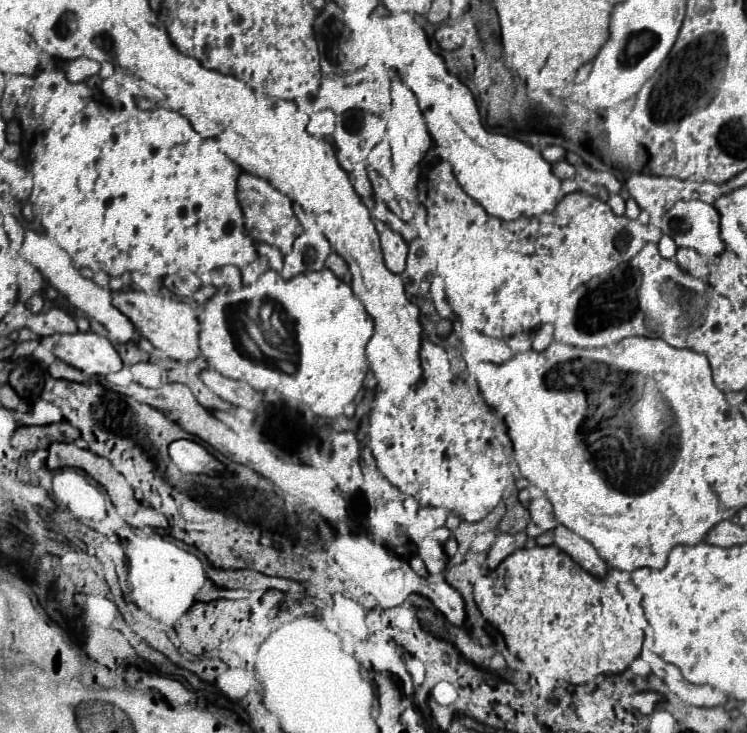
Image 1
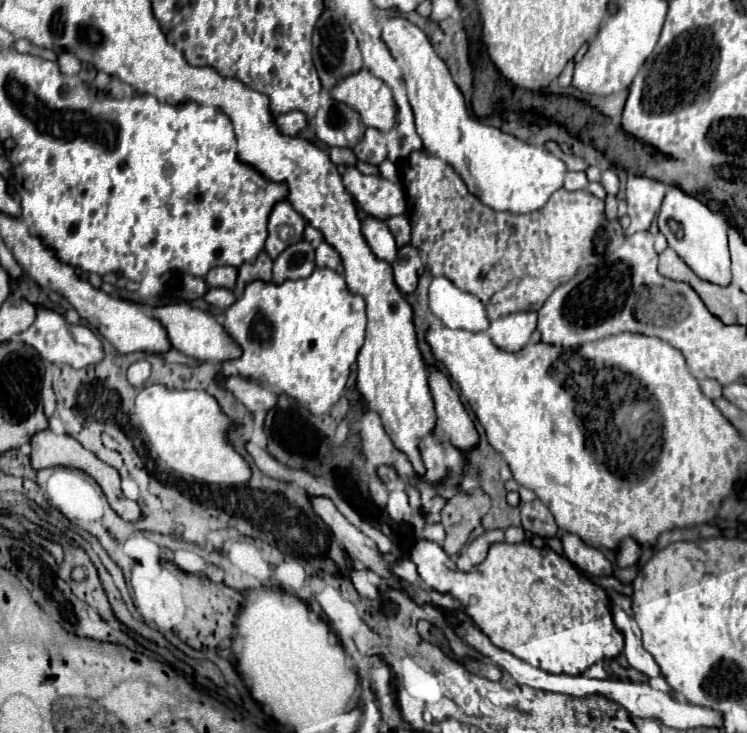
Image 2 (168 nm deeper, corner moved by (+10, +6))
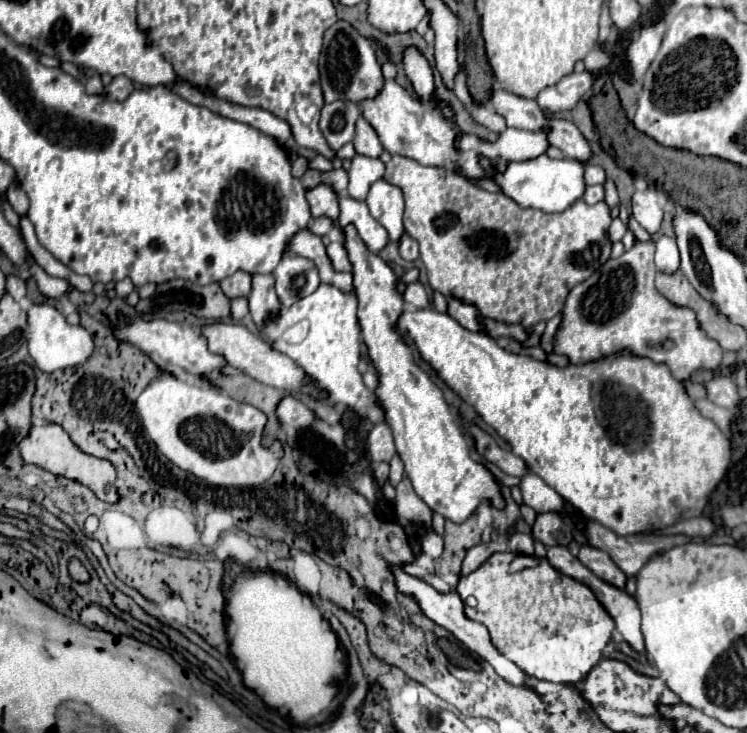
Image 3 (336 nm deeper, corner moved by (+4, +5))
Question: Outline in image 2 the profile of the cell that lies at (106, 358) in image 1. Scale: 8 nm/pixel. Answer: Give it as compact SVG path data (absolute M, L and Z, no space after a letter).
M39 309L35 323L21 333L21 339L49 363L67 363L75 369L83 369L89 365L97 365L105 359L105 351L101 347L99 337L87 325L71 325L63 319L63 315L47 309Z

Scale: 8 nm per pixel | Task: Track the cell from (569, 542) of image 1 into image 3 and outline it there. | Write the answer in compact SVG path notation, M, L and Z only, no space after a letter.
M581 546L579 550L579 556L577 556L595 576L599 576L603 582L619 588L619 590L625 590L625 582L627 582L627 576L615 566L615 562L611 560L611 556L607 556L607 552L599 550L599 548L591 548L591 546Z

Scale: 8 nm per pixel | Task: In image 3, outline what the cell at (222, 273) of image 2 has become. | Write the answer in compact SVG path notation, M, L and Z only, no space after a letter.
M235 272L227 280L221 280L219 286L223 288L223 292L229 300L239 298L239 296L249 296L253 290L251 288L251 274L247 274L247 272Z

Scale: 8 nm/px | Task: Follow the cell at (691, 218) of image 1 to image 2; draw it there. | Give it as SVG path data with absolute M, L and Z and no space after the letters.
M669 187L665 201L661 205L661 211L659 211L659 231L665 235L669 247L677 251L681 259L685 259L687 267L699 279L713 281L719 285L731 283L725 227L727 227L725 217L719 209L711 209L707 203L683 191L681 187Z

